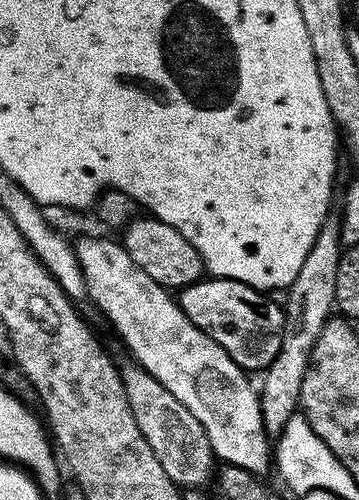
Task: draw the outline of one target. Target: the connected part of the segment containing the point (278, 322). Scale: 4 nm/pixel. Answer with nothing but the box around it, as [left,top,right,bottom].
[179,276,284,371]

